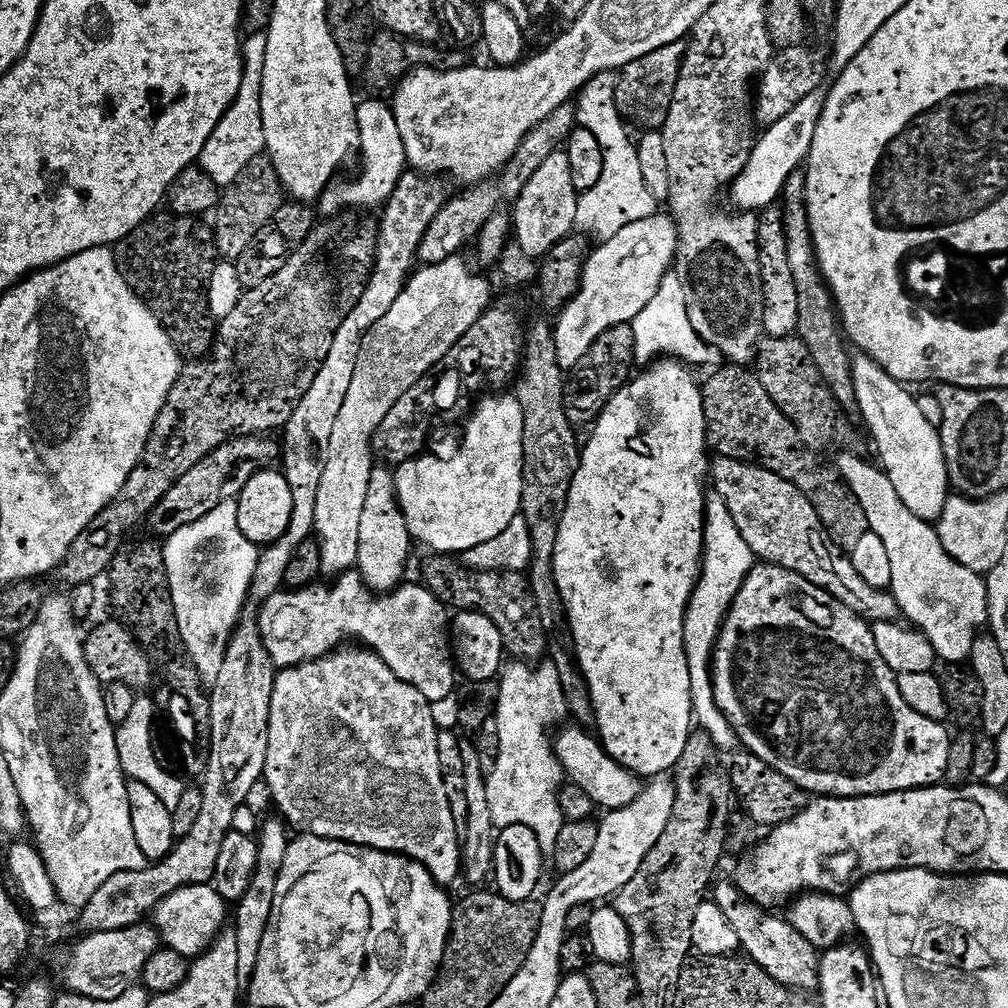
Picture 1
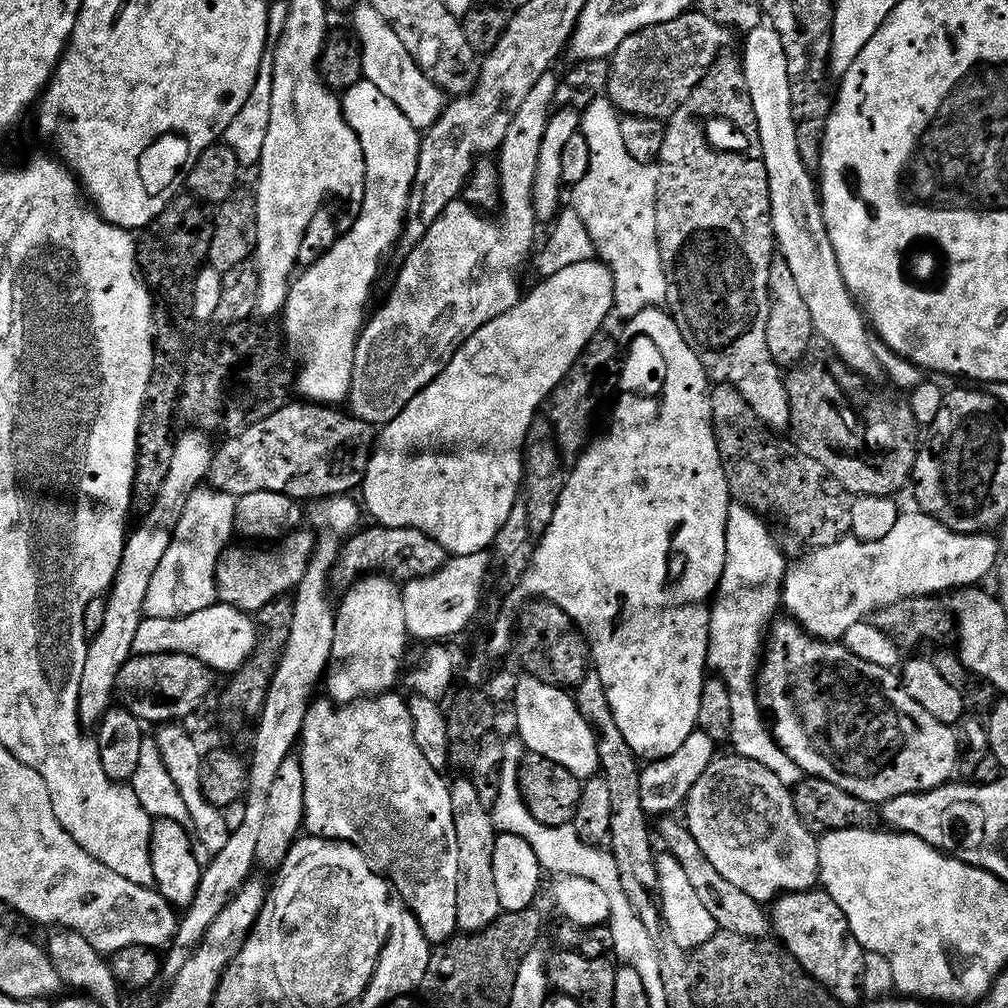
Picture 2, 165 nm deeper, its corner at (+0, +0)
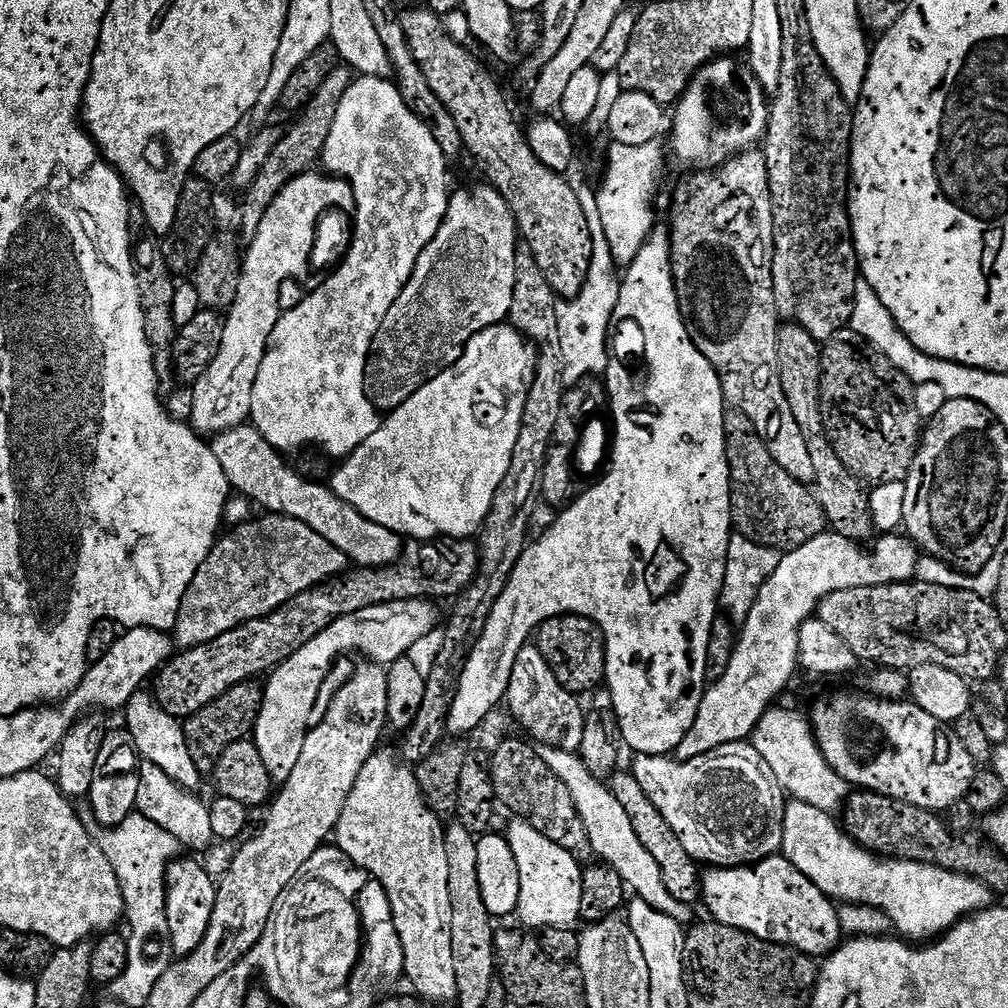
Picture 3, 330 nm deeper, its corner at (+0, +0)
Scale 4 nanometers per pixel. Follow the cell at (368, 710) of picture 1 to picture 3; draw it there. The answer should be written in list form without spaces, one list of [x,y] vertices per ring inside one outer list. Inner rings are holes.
[[[381,747],[362,766],[354,788],[346,798],[342,814],[336,823],[335,847],[347,854],[358,868],[364,869],[388,891],[388,904],[392,907],[391,924],[395,926],[405,951],[404,976],[412,983],[411,991],[428,1000],[456,1000],[454,978],[454,950],[450,950],[450,866],[446,862],[444,845],[445,825],[432,813],[433,805],[426,799],[426,792],[416,781],[417,773],[395,751]]]

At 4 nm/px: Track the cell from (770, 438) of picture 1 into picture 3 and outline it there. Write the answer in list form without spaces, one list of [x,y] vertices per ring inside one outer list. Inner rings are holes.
[[[729,411],[724,417],[724,434],[728,437],[728,469],[732,472],[732,523],[736,532],[739,533],[739,535],[750,538],[754,542],[758,542],[762,546],[775,548],[776,551],[781,554],[785,552],[793,552],[795,548],[802,546],[806,542],[810,542],[816,536],[825,535],[826,521],[824,517],[824,510],[816,499],[815,491],[813,491],[809,485],[803,484],[802,481],[795,480],[791,477],[790,474],[788,474],[786,470],[784,470],[782,466],[780,466],[778,462],[770,456],[770,452],[763,444],[762,438],[756,435],[754,423],[750,422],[749,418],[742,415],[738,411]]]

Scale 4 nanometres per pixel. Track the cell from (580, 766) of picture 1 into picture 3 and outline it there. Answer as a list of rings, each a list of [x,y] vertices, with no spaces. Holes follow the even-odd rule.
[[[525,646],[522,649],[510,674],[506,704],[512,707],[513,714],[520,719],[521,726],[529,732],[527,735],[537,745],[548,745],[579,753],[586,713],[583,707],[580,709],[579,702],[581,701],[575,695],[569,693],[562,683],[558,682],[554,670],[546,662],[539,647]]]

